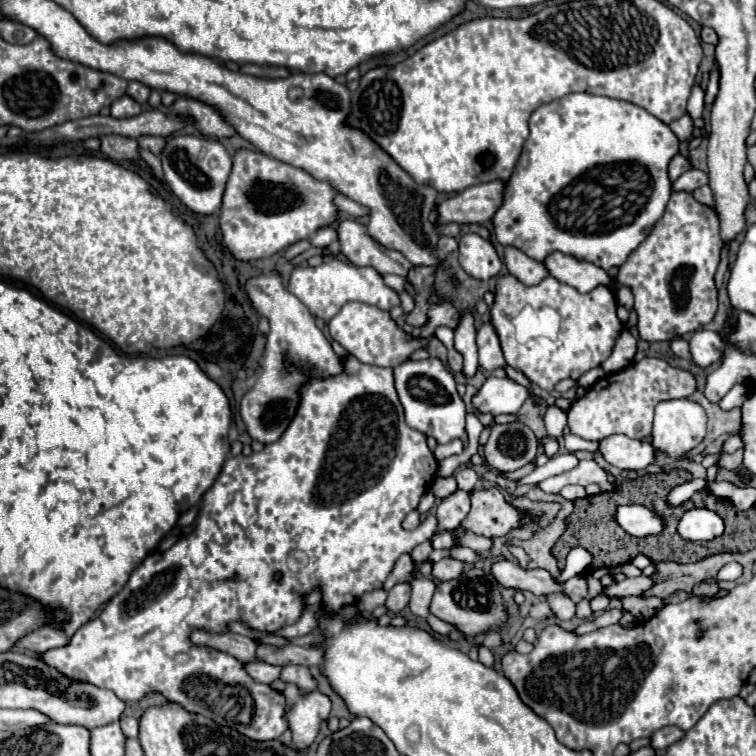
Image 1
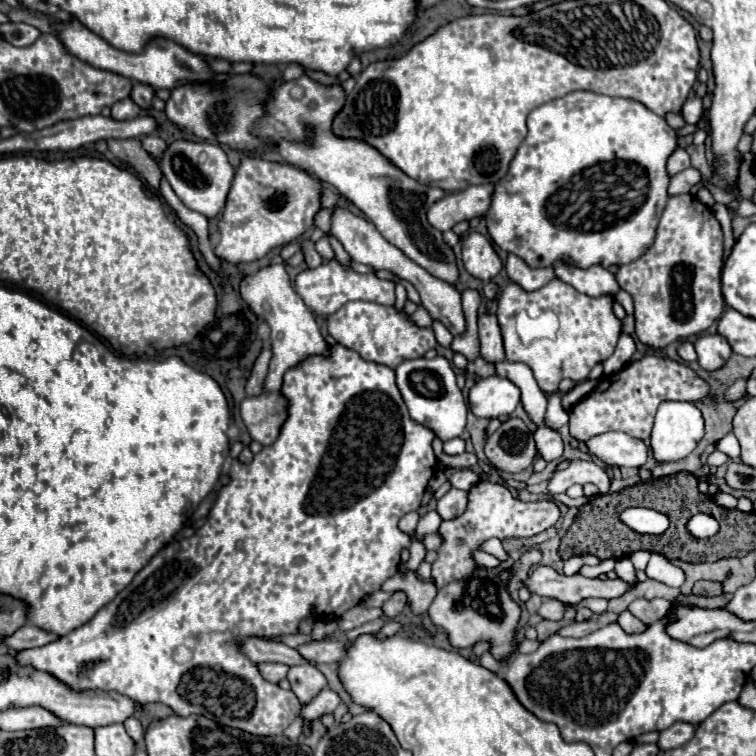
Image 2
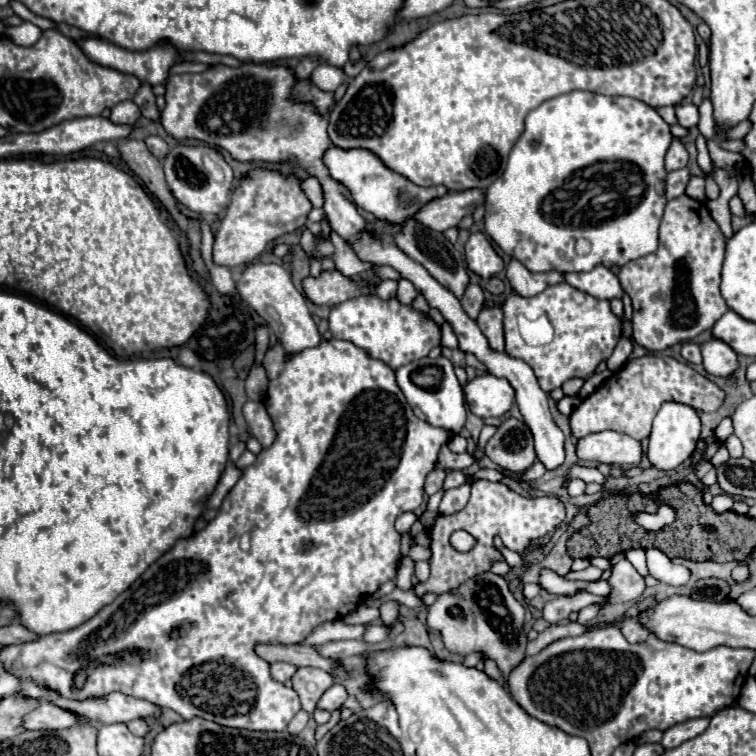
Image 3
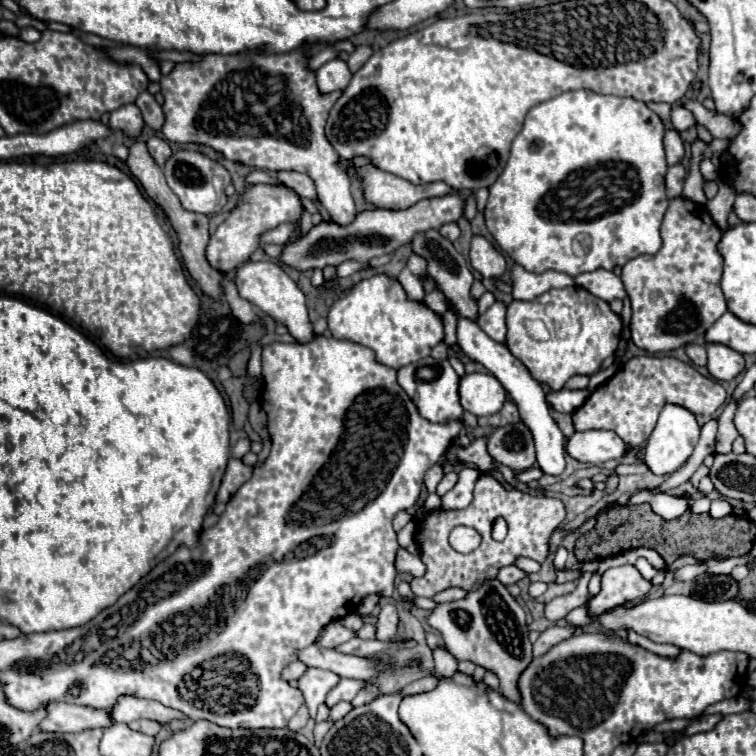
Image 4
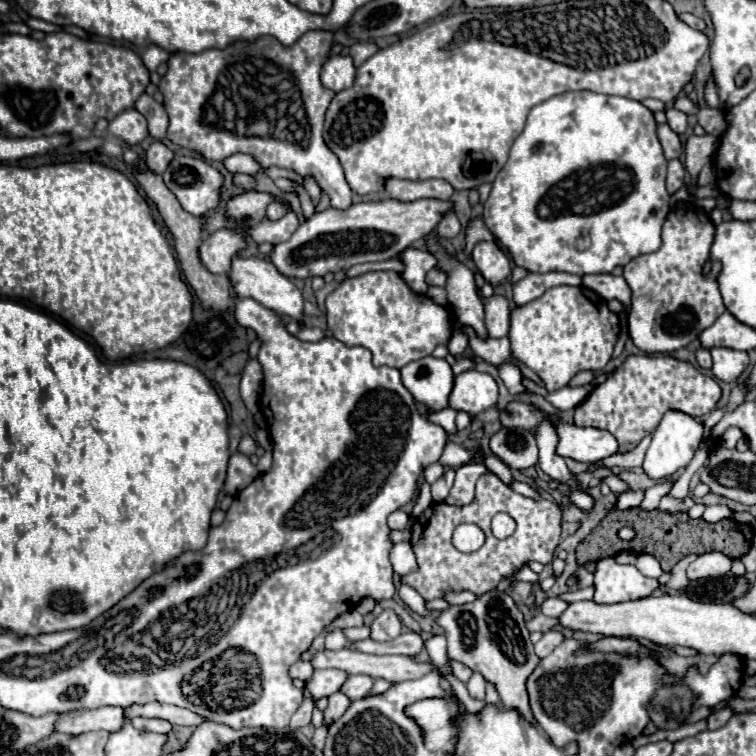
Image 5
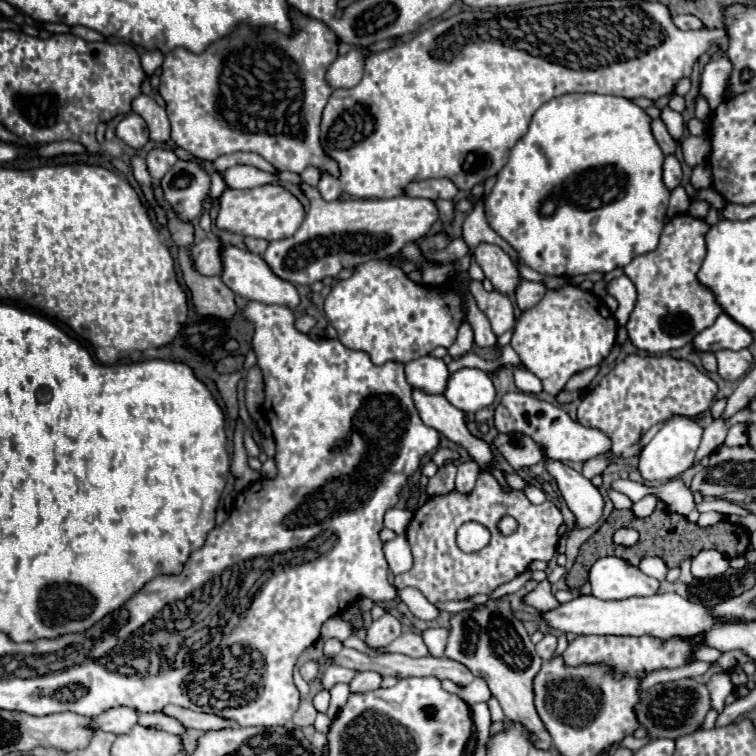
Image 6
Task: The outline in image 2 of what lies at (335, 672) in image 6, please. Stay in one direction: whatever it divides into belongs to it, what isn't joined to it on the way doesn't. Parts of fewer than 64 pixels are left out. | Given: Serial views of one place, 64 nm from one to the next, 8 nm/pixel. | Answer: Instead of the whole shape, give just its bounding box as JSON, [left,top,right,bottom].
[288,664,328,704]

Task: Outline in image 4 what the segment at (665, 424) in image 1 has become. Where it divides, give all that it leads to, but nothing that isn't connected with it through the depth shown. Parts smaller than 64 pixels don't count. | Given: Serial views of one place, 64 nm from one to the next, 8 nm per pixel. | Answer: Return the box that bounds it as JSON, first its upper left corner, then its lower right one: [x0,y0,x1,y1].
[646,404,700,476]

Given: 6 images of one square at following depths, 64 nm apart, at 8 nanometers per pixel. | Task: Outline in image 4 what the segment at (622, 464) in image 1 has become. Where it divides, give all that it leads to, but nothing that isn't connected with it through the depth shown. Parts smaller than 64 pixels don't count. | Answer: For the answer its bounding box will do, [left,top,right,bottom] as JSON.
[564,430,626,464]

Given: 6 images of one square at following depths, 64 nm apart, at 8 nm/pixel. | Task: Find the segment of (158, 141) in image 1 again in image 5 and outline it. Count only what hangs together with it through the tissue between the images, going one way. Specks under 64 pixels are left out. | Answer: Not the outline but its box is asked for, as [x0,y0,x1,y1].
[146,142,174,174]

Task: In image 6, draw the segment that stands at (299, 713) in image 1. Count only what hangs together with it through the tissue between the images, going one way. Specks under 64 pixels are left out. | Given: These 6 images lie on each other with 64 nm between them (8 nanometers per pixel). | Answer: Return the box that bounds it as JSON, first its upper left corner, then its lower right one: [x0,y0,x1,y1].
[350,670,382,692]

